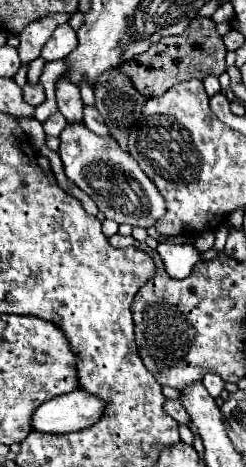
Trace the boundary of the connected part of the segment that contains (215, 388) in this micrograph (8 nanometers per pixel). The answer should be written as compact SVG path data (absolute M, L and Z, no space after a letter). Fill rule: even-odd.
M207 374L207 376L203 378L203 384L205 384L207 392L209 392L213 398L217 398L217 396L221 394L221 390L225 388L225 382L223 382L217 374Z

